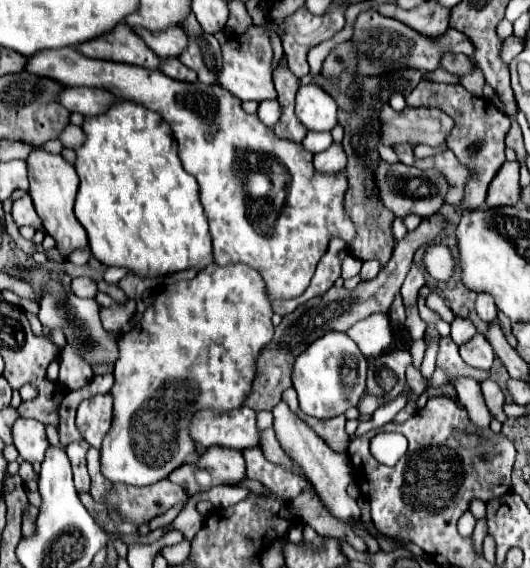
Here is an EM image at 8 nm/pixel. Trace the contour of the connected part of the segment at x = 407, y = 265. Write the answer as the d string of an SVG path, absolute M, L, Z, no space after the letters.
M433 215L433 217L423 219L415 231L409 231L401 241L397 241L389 263L383 267L383 271L375 279L357 285L351 293L343 287L341 289L331 287L325 295L309 299L307 303L299 305L293 313L285 315L281 319L281 323L275 327L271 343L267 343L267 347L263 347L263 351L257 357L257 373L253 379L251 395L245 399L245 405L251 407L253 411L263 411L263 409L271 411L281 401L281 393L287 387L291 387L291 367L293 367L297 355L303 353L315 339L319 339L327 331L347 331L351 325L355 325L357 321L373 315L373 313L387 313L393 303L395 293L401 289L403 279L405 279L407 271L411 269L413 253L421 245L431 243L445 229L445 225L447 225L447 219L443 215Z

